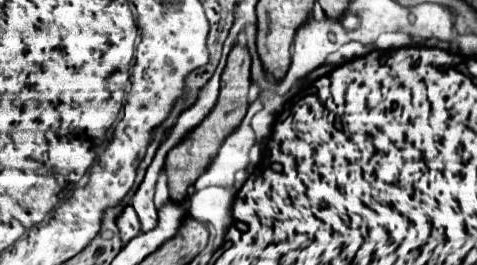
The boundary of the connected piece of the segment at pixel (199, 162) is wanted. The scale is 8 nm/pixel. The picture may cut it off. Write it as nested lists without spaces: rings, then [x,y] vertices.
[[[236,42],[228,54],[228,62],[226,68],[222,72],[222,80],[220,80],[220,96],[216,106],[212,108],[212,112],[202,120],[202,124],[198,124],[196,128],[192,128],[192,132],[180,142],[176,144],[176,148],[172,148],[172,152],[168,152],[166,156],[166,174],[168,174],[168,186],[170,186],[170,198],[180,202],[186,192],[188,186],[196,182],[196,178],[202,174],[202,170],[208,166],[208,162],[212,160],[212,156],[218,152],[222,140],[242,122],[246,110],[248,110],[248,86],[250,86],[250,50],[248,46],[242,46],[240,42]]]

